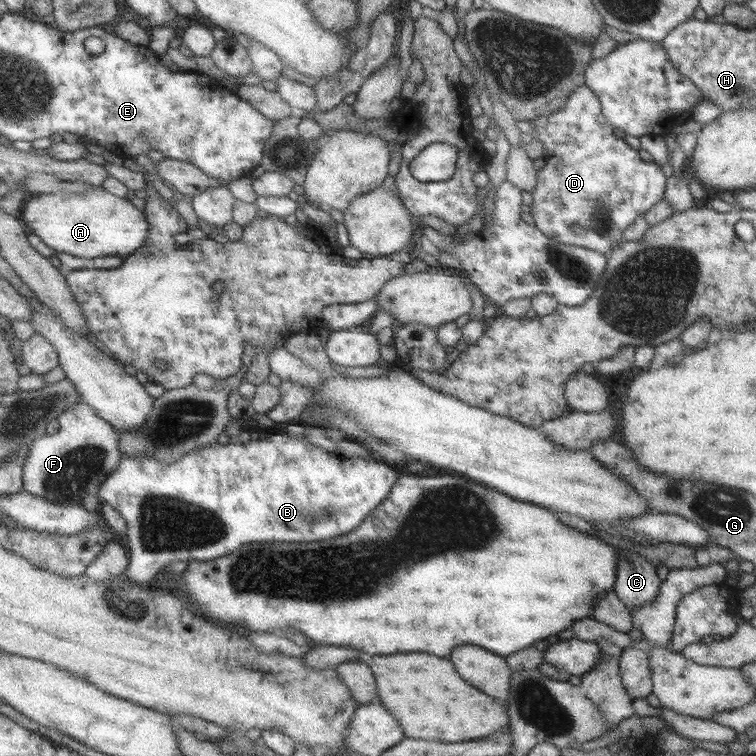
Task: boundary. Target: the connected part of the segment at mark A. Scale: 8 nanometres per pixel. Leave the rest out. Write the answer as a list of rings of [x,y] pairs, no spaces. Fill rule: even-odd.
[[[105,186],[98,187],[94,191],[79,195],[70,193],[39,195],[30,200],[24,209],[24,223],[30,229],[41,236],[44,243],[52,250],[67,253],[87,260],[101,258],[102,256],[132,256],[146,246],[150,234],[150,223],[145,210],[140,210],[134,202],[121,198],[119,195],[109,192]]]

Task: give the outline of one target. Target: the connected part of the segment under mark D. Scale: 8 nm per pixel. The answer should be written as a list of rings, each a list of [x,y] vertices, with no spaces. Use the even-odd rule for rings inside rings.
[[[588,85],[580,86],[570,94],[562,110],[554,114],[545,114],[530,122],[537,128],[537,134],[532,136],[534,140],[542,142],[545,148],[543,158],[546,161],[546,165],[536,176],[530,214],[534,217],[535,226],[548,238],[564,245],[574,245],[603,254],[620,243],[628,226],[664,199],[667,178],[662,167],[656,162],[644,161],[638,154],[639,150],[630,147],[623,138],[618,138],[612,133],[614,127],[603,115],[600,99]],[[576,226],[584,228],[586,233],[573,233]]]

